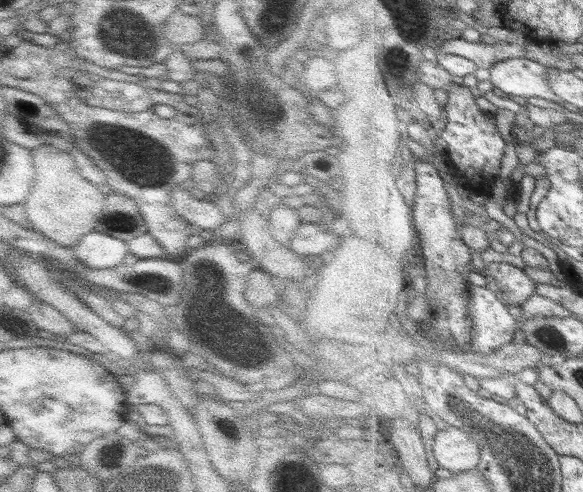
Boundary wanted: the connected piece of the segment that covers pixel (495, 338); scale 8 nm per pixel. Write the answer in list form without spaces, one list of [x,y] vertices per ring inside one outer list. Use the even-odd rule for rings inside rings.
[[[471,284],[471,319],[475,321],[473,341],[470,341],[471,347],[466,347],[477,353],[495,353],[508,344],[514,344],[518,333],[518,318],[511,311],[510,305],[501,298],[497,292],[488,288],[488,286],[475,286]]]

